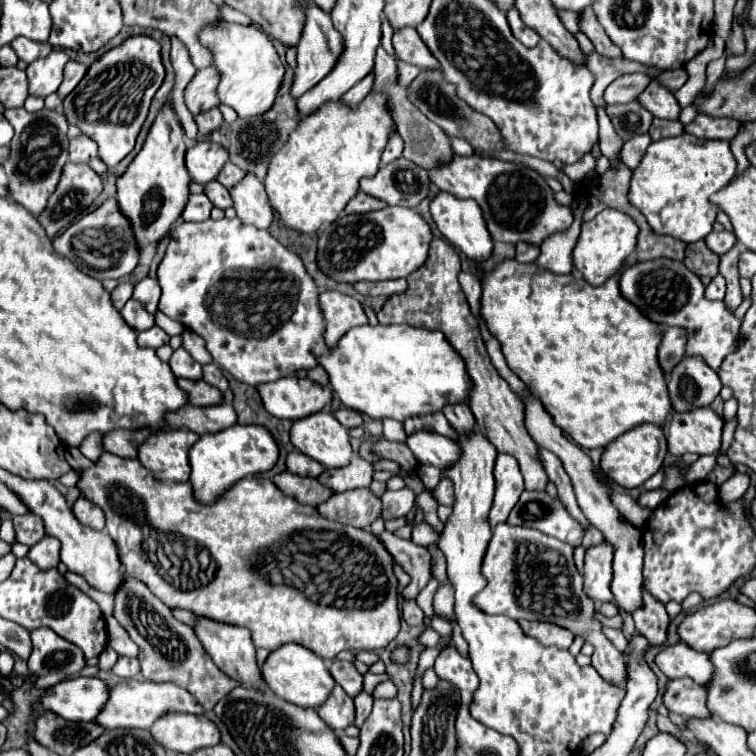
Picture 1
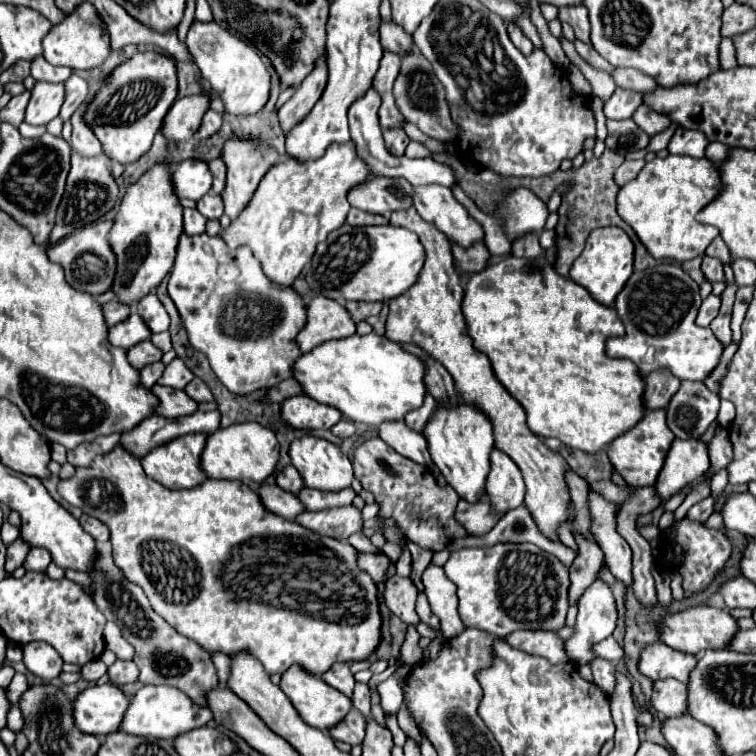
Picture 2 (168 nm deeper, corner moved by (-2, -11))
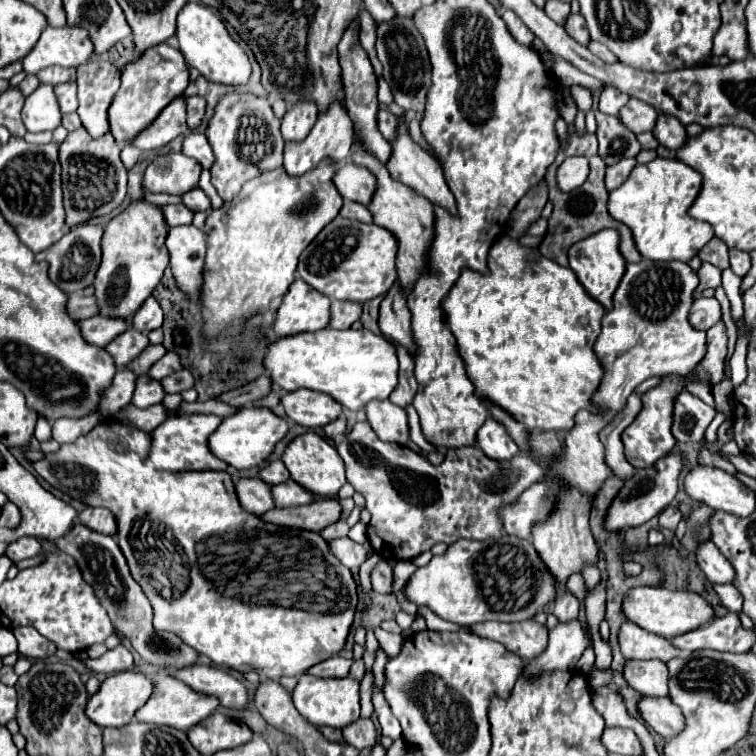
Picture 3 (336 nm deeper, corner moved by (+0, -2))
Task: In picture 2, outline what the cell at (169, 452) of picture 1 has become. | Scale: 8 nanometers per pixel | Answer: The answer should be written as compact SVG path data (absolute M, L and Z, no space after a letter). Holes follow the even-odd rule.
M192 433L172 439L170 443L152 449L142 467L148 477L162 483L168 489L190 489L206 481L200 469L200 453L206 445L204 433Z

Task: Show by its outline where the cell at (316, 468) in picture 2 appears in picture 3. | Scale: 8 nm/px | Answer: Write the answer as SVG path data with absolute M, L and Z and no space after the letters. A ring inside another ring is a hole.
M306 432L306 434L294 438L286 446L286 450L282 454L282 462L284 462L286 470L290 472L290 478L294 482L298 482L304 490L308 490L316 496L332 498L346 484L344 462L340 462L340 456L336 454L336 448L330 442L326 442L324 438L320 438L318 434L314 434L314 432Z

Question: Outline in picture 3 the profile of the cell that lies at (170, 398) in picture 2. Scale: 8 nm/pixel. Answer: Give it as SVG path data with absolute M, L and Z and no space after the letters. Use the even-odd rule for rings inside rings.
M148 374L136 378L136 388L134 388L130 404L134 404L136 408L148 408L152 404L162 402L162 398L164 398L164 390L158 380L150 378Z

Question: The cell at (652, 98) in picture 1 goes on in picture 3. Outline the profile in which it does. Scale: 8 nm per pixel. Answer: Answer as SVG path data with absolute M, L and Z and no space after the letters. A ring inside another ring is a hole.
M630 98L628 104L620 110L618 118L628 130L632 130L634 134L642 134L642 132L652 130L654 122L656 122L656 114L658 112L650 104L640 102L636 98Z

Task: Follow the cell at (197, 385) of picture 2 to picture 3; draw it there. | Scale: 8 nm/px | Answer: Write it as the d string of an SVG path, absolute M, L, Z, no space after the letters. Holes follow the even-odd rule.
M178 370L176 374L170 374L168 378L160 380L160 384L162 384L162 388L166 392L172 394L172 392L182 392L182 390L192 388L194 386L194 378L192 378L192 374L188 370Z

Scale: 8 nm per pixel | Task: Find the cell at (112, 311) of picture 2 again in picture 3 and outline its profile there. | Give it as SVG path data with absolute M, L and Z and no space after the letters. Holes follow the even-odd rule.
M68 294L68 302L66 302L66 312L70 318L92 318L98 316L96 310L96 298L94 296L80 296L80 294Z

